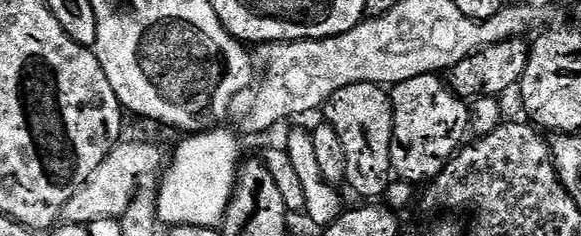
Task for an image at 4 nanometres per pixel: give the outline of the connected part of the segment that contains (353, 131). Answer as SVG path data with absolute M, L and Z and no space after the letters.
M368 82L347 86L347 94L343 94L343 102L339 102L343 110L339 110L339 122L336 130L343 130L341 136L341 148L345 148L345 160L347 161L347 173L345 182L351 185L355 194L360 194L363 200L379 200L383 194L388 193L393 182L393 171L391 168L391 140L393 138L393 112L391 111L391 99L388 91L382 86L374 86Z

